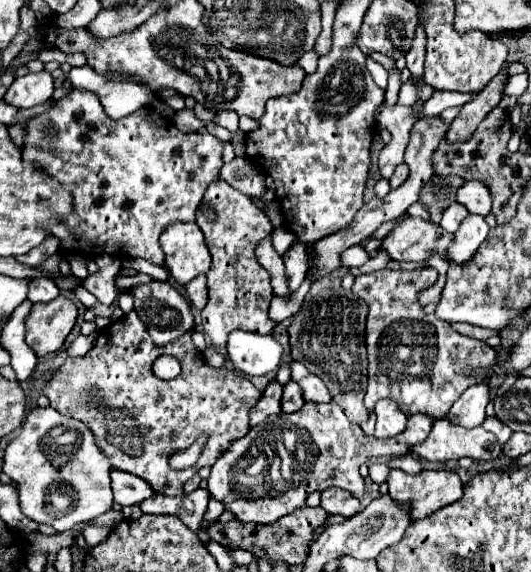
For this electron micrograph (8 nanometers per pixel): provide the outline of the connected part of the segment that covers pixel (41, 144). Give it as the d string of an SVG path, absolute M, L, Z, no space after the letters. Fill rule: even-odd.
M73 89L71 95L67 95L65 99L57 101L47 113L43 115L35 115L31 117L29 125L27 125L27 137L25 137L25 143L23 143L23 157L25 161L35 161L35 163L41 163L41 167L51 175L55 177L63 189L71 191L73 195L73 203L75 203L75 215L73 217L67 217L63 223L55 225L51 229L51 233L55 237L61 239L61 245L65 245L65 251L81 251L83 255L101 255L101 253L107 253L107 255L113 255L113 257L141 257L141 259L147 259L155 265L163 265L163 251L159 247L159 235L165 231L167 225L175 223L175 221L181 221L181 223L187 223L187 221L195 221L195 211L201 203L201 195L205 195L205 187L209 187L209 183L221 179L221 167L223 167L223 141L221 139L215 139L213 135L209 133L183 133L175 127L173 121L161 117L155 109L151 107L141 107L141 111L135 111L133 115L127 115L119 121L111 121L107 115L105 115L105 109L101 107L97 95L89 93L89 91L79 91L79 89Z

